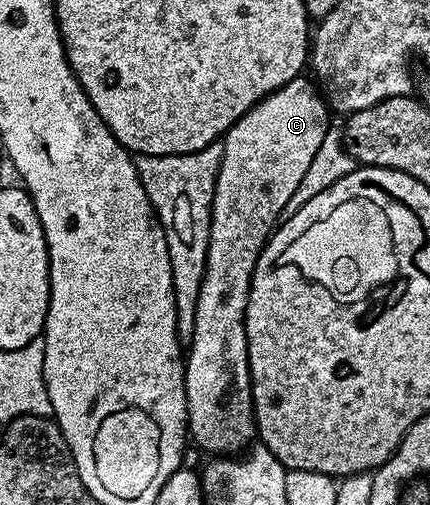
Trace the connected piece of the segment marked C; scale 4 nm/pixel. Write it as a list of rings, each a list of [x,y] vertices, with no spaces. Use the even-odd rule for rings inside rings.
[[[305,78],[287,81],[287,85],[260,99],[223,136],[222,163],[210,209],[206,269],[195,305],[193,340],[185,359],[187,431],[192,442],[194,439],[217,457],[244,452],[257,435],[245,332],[251,277],[261,250],[282,218],[283,205],[291,201],[291,193],[303,181],[323,137],[331,130],[330,108],[317,83]]]

